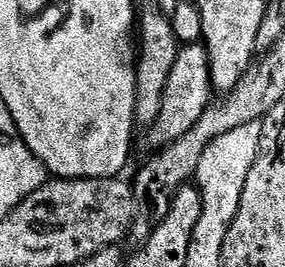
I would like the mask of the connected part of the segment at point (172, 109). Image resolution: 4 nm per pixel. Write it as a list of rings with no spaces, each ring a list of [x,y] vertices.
[[[201,43],[182,46],[175,57],[175,65],[171,65],[171,75],[165,82],[161,108],[157,110],[155,121],[147,127],[149,143],[153,149],[170,147],[176,139],[183,137],[183,133],[188,133],[195,121],[203,117],[214,95],[209,76],[209,55],[204,46]]]

